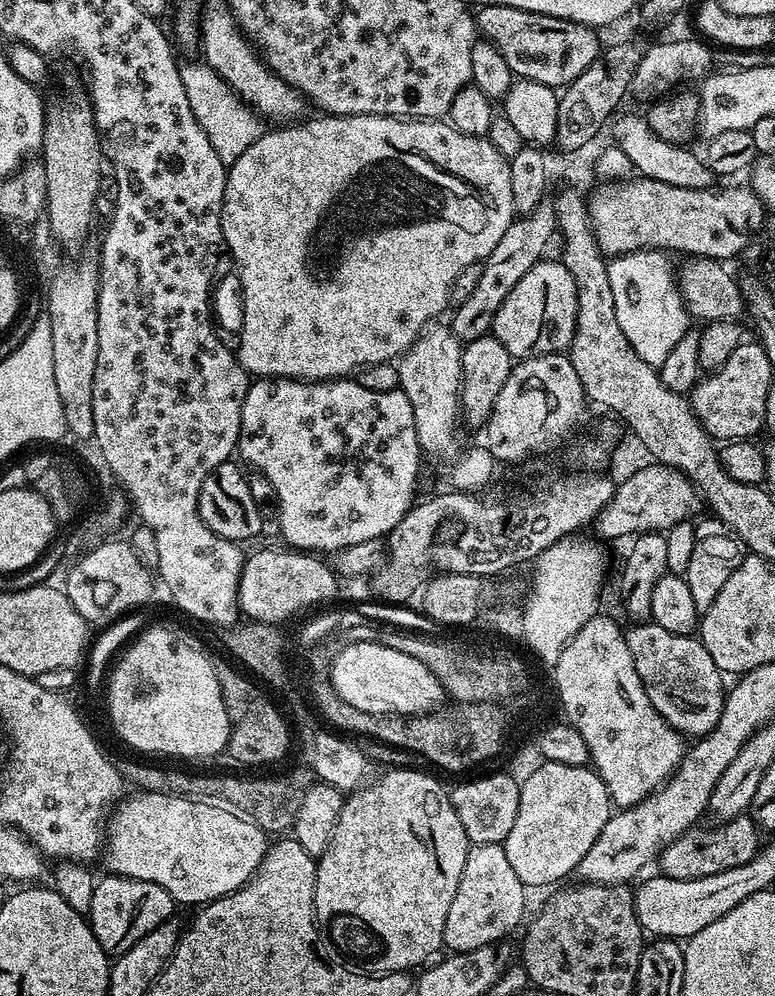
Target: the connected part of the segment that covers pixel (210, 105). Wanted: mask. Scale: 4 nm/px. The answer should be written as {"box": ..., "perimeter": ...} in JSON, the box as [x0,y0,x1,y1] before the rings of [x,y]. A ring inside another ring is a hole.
{"box":[180,63,265,166],"perimeter":[[[181,63],[180,73],[182,86],[186,86],[186,94],[190,98],[190,110],[194,110],[198,126],[202,126],[202,130],[208,134],[210,146],[214,146],[218,158],[222,158],[225,166],[230,166],[235,160],[242,158],[242,154],[246,154],[246,150],[250,150],[250,146],[254,146],[254,142],[258,142],[258,138],[264,135],[265,121],[253,106],[241,99],[239,93],[206,63]]]}

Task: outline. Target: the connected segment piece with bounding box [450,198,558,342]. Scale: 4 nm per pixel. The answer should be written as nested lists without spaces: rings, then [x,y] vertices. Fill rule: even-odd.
[[[546,198],[538,206],[534,206],[532,212],[525,212],[519,218],[513,219],[512,224],[502,234],[498,246],[490,250],[490,254],[480,264],[480,277],[478,286],[474,286],[474,294],[466,298],[466,302],[455,305],[456,313],[452,316],[450,327],[453,334],[462,342],[477,340],[489,335],[494,314],[498,312],[498,306],[506,298],[506,294],[522,282],[523,276],[541,260],[545,259],[548,243],[552,235],[557,235],[556,227],[556,205],[551,199]]]

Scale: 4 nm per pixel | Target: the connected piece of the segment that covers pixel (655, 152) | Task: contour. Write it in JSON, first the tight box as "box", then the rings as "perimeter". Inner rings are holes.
{"box":[611,115,714,188],"perimeter":[[[617,115],[611,128],[612,136],[616,139],[617,146],[620,147],[617,149],[630,161],[633,169],[641,177],[666,182],[670,186],[686,186],[687,188],[713,187],[714,177],[707,163],[697,153],[696,157],[694,153],[687,152],[684,146],[679,146],[677,143],[656,136],[643,115]]]}

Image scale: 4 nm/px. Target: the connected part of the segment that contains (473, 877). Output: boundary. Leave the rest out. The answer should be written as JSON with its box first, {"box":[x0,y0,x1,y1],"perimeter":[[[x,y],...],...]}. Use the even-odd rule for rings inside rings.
{"box":[444,844,526,953],"perimeter":[[[472,844],[466,854],[466,866],[462,866],[462,878],[458,882],[454,902],[450,902],[450,914],[446,914],[444,948],[458,953],[473,952],[487,944],[495,945],[496,940],[515,930],[520,919],[525,919],[524,892],[526,893],[526,885],[510,867],[503,844]]]}

